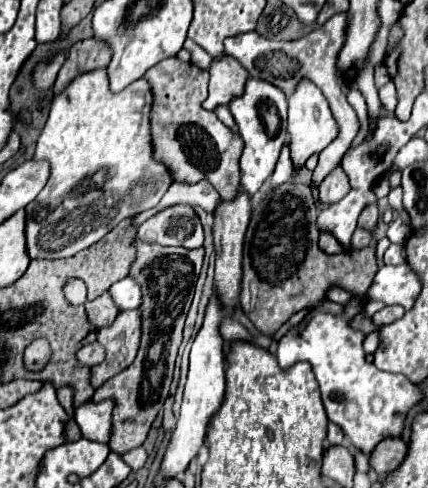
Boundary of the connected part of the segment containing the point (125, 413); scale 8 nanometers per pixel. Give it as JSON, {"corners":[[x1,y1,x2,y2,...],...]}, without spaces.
{"corners":[[134,241,138,257,130,267,130,277,138,281,142,287,142,337,140,349,134,363,122,371,118,377,108,379,100,389,96,389,92,401,114,399,122,387,122,395,116,397,116,405,112,411,112,435,110,435,110,451,124,455,126,451,140,447,150,431,152,421,162,409,174,373,176,353,182,341,184,319,190,309,194,297,194,285,202,267,204,247,196,251,184,251,184,247,162,247,150,245,142,241]]}

